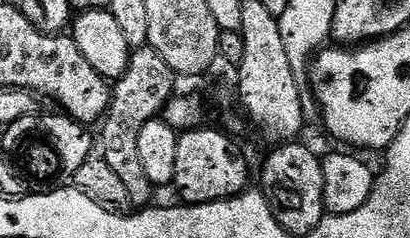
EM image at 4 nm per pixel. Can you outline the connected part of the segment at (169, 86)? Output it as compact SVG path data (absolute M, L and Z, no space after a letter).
M145 47L133 51L128 69L113 87L109 112L100 126L102 132L98 135L98 142L100 148L103 148L100 150L101 157L123 181L131 207L136 210L147 209L153 203L151 200L155 194L154 187L141 165L139 132L144 124L153 121L163 111L177 91L176 84L177 75L164 63L162 57L149 54Z

